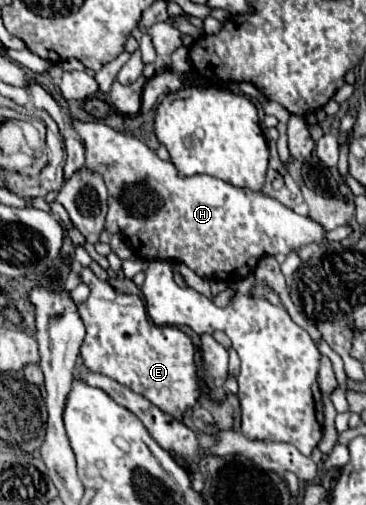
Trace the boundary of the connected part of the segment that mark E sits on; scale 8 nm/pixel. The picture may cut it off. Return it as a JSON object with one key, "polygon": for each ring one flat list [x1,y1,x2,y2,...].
{"polygon":[[82,269,80,277,90,287,90,297,78,307,86,325,86,337,80,347,84,365,144,395,172,417,182,419,182,413,200,395,192,341,174,325,156,325,148,317,140,297,116,291,110,283,100,281,92,269]]}

